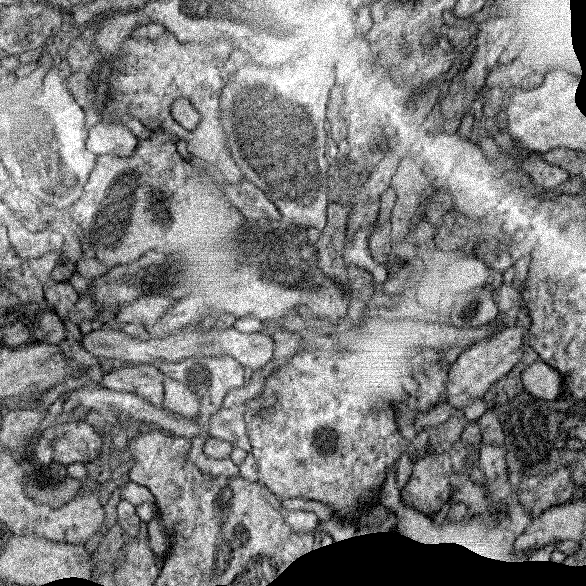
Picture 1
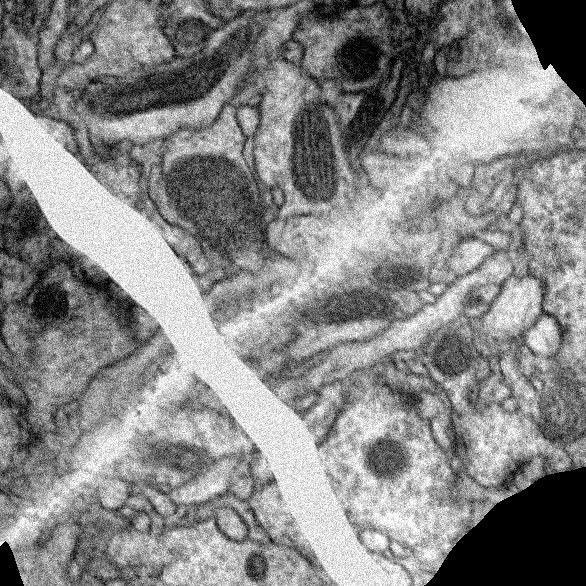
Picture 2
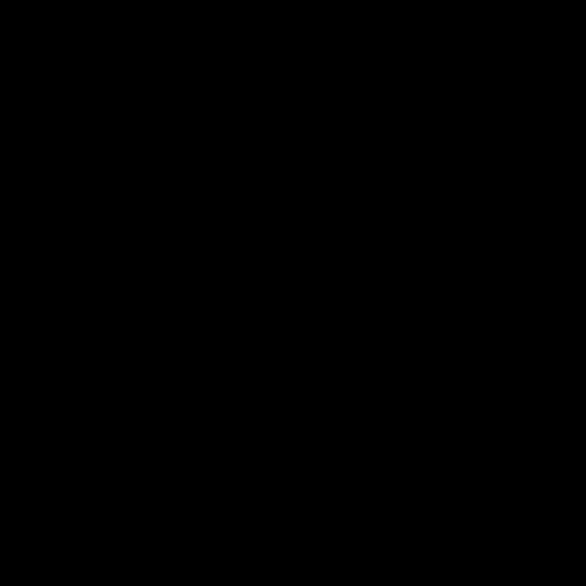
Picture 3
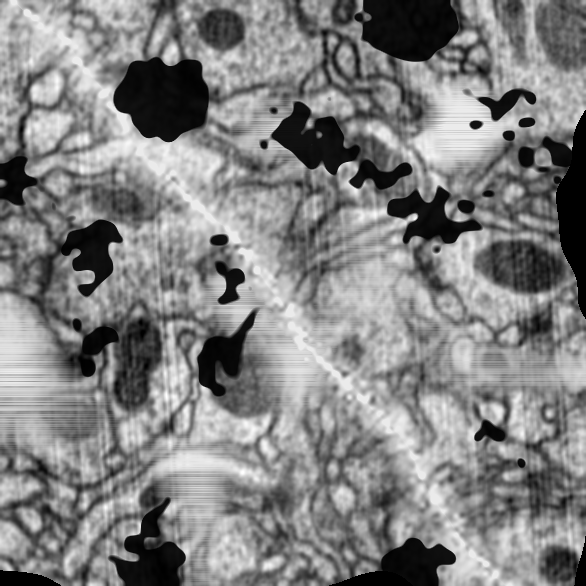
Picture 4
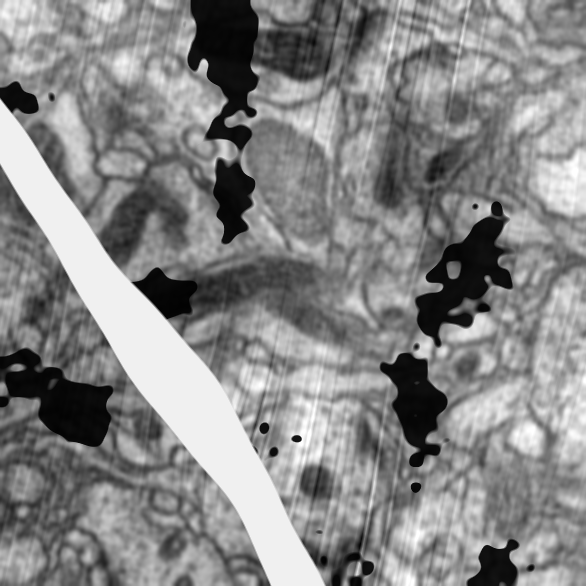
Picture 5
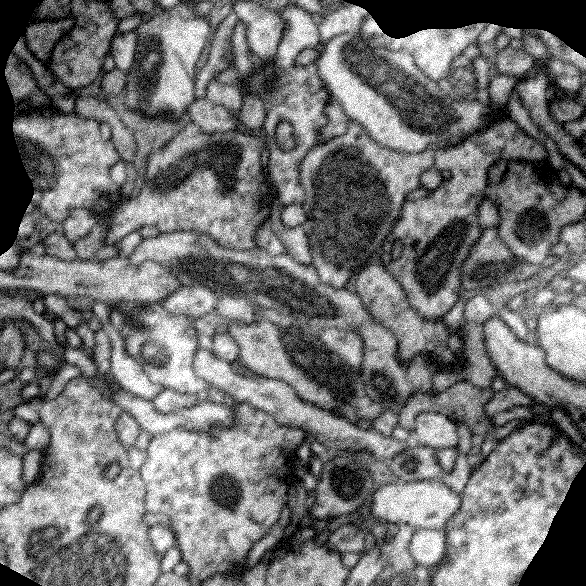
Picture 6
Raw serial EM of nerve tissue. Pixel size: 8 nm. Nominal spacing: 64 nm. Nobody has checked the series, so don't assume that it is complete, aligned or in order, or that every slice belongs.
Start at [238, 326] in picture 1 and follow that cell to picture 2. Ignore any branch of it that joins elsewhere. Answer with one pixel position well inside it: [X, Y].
[272, 363]

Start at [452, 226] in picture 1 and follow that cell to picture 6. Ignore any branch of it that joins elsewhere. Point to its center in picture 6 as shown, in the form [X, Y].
[463, 401]

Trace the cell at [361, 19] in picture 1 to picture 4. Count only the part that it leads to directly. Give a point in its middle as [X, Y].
[114, 460]

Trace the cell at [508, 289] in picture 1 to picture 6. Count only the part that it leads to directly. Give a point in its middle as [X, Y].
[456, 480]

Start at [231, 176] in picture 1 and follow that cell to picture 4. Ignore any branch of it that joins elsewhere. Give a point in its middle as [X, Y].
[258, 218]

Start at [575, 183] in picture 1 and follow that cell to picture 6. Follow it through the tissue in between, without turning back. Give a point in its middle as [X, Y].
[523, 365]

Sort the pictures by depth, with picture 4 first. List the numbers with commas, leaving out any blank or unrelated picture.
4, 2, 6, 5, 1

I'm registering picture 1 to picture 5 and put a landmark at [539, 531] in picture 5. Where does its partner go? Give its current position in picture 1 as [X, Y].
[564, 466]

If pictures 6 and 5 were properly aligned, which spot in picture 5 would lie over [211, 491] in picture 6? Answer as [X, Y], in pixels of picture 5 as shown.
[308, 490]

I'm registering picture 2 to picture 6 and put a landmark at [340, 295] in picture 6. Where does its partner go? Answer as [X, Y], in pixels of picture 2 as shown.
[278, 270]

